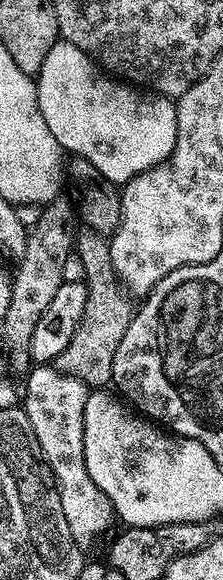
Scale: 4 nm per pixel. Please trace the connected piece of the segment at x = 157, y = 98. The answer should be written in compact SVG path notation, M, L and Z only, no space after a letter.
M58 39L55 47L47 51L35 84L39 111L62 150L93 163L110 184L123 187L140 173L166 164L173 156L177 142L174 98L138 91L132 84L114 79L71 42Z

